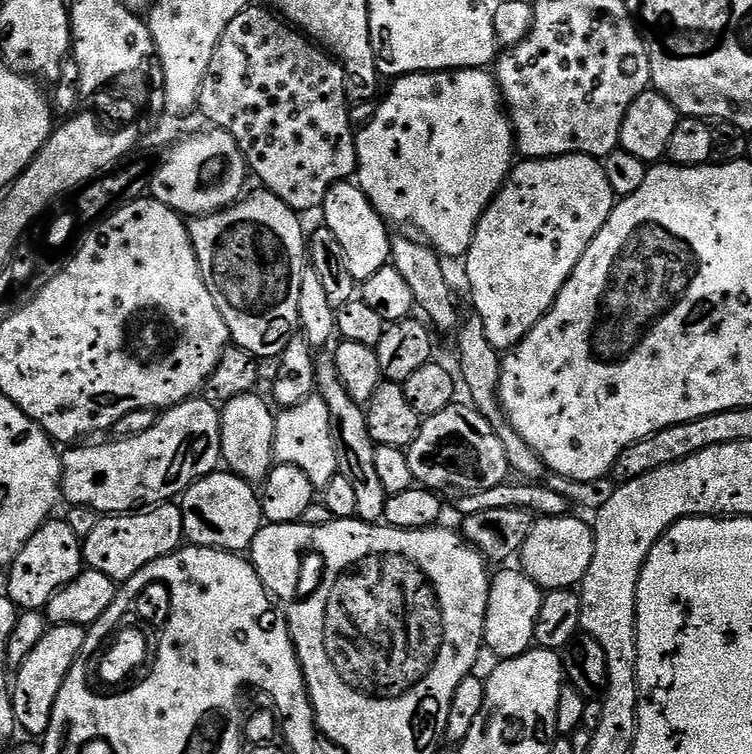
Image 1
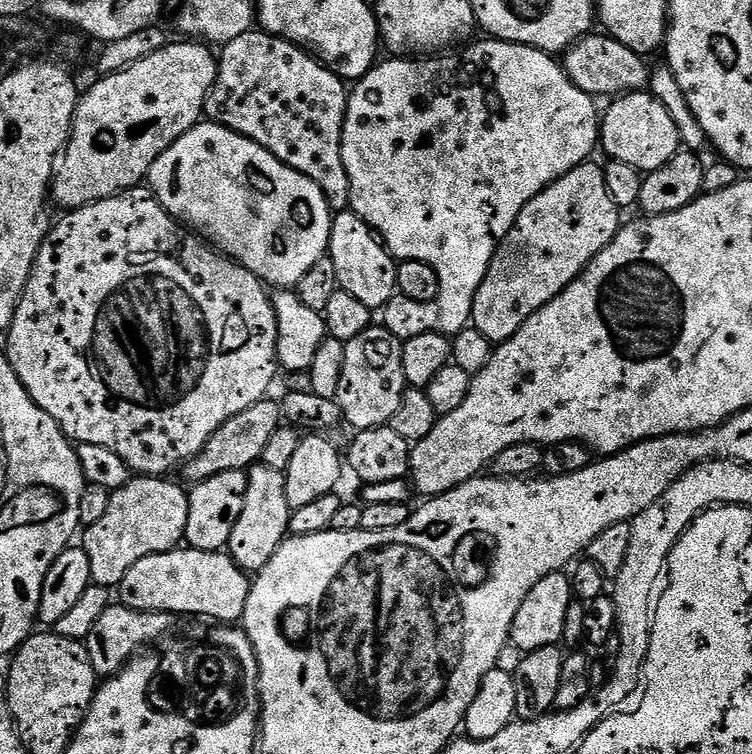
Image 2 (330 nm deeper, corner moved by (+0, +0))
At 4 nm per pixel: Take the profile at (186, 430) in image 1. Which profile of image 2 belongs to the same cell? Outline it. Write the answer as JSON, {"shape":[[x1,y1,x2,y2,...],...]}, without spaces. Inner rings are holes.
{"shape":[[267,398,260,400,254,406,242,410,242,414,234,414,234,418,218,426,216,432,203,442,196,455,183,465,182,473,191,482,199,482,214,474,251,469,260,460,266,442,281,424,279,403,273,403]]}

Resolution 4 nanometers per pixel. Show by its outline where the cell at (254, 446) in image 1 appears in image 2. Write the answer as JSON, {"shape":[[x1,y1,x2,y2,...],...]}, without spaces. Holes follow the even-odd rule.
{"shape":[[253,467,244,499,244,509,230,534,227,546,227,551,240,569,248,574,255,574,266,566,266,562,270,562,277,546,289,535,289,515,283,475,272,468]]}

